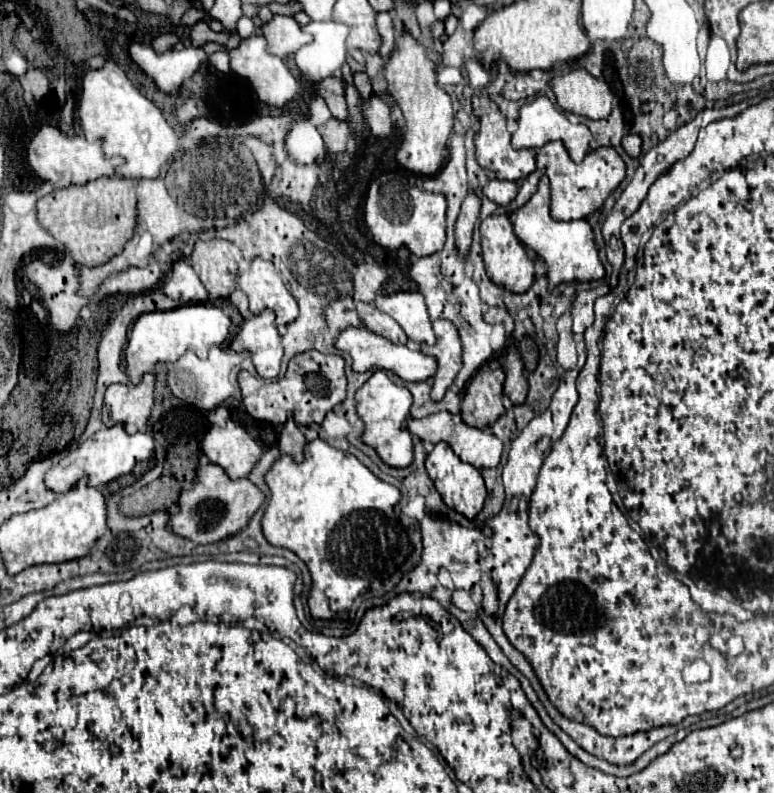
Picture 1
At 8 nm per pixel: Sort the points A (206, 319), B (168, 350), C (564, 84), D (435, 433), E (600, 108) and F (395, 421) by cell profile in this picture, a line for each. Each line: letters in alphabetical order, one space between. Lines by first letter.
A B
C E
D
F

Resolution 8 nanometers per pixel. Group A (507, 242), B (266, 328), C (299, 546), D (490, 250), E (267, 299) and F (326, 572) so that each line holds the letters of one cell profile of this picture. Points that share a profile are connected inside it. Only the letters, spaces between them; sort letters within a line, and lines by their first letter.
A D
B
C F
E

